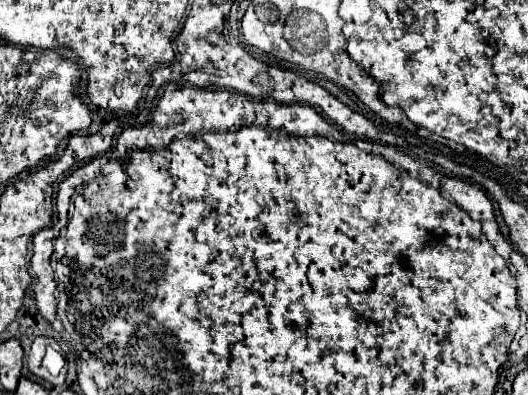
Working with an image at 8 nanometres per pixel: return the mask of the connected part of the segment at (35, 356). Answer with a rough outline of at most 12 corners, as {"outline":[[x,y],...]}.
{"outline":[[40,336],[32,342],[28,356],[30,370],[42,364],[46,346],[58,344],[52,338]]}

